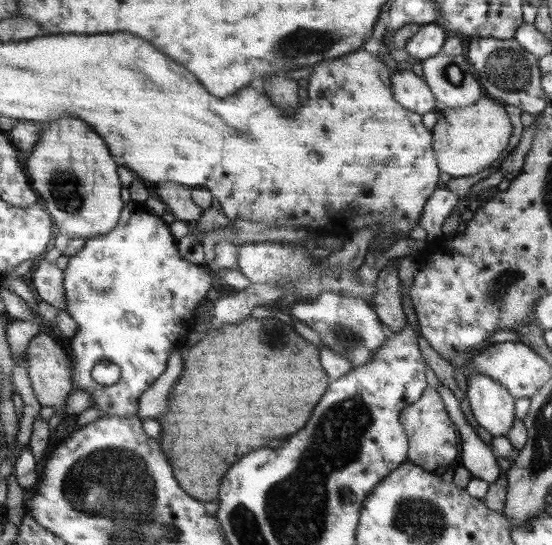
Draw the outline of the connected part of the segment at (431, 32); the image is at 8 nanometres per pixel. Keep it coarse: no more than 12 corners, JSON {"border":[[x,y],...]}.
{"border":[[422,25],[405,41],[404,51],[418,63],[438,55],[444,29]]}

